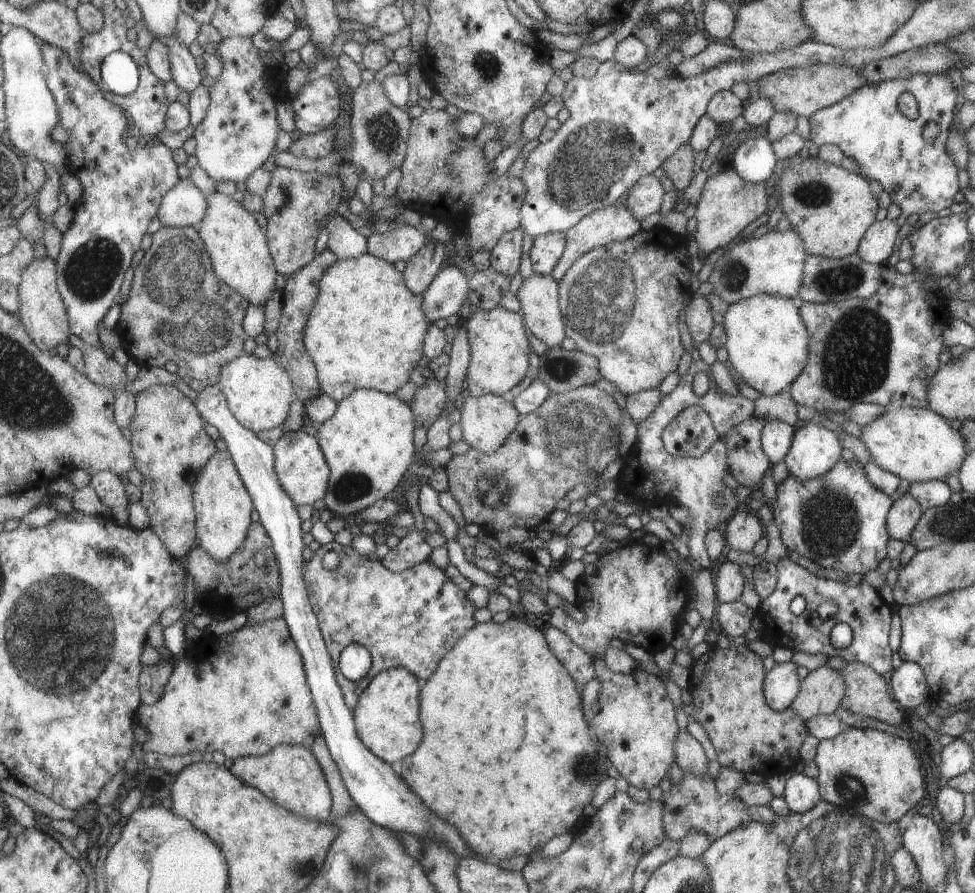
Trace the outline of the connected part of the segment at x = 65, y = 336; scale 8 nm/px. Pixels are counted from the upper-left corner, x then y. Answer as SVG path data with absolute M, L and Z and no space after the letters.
M47 257L33 261L25 270L19 286L20 314L19 317L35 341L35 344L44 351L50 351L59 344L69 344L70 316L67 312L62 294L58 287L58 266Z

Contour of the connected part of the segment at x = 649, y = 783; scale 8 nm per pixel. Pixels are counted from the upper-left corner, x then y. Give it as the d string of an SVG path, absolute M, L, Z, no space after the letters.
M603 656L595 657L594 665L600 686L596 700L600 704L600 709L597 713L591 714L591 730L594 730L598 741L607 747L608 758L619 775L629 785L648 791L653 786L658 786L664 776L668 776L670 766L674 762L672 742L678 728L675 723L674 706L667 696L664 682L661 677L640 669L633 668L628 674L613 672L603 662Z

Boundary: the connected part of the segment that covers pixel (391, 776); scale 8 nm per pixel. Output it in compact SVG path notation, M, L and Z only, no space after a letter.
M216 384L209 385L197 393L195 409L198 410L203 422L214 426L223 438L226 450L230 452L242 482L254 501L258 521L262 523L274 542L281 578L279 597L282 604L282 617L290 631L290 637L294 639L295 646L302 655L306 681L318 713L320 733L350 798L377 826L389 829L393 833L407 832L419 840L435 839L441 841L450 851L459 853L460 857L482 859L468 848L453 826L435 815L404 783L396 766L383 762L378 756L370 753L359 740L355 732L352 709L348 709L343 702L342 692L335 680L330 656L318 627L318 620L308 601L301 574L301 565L304 561L301 550L304 545L301 541L302 533L299 525L302 520L296 511L298 506L293 504L277 480L273 449L257 438L256 433L242 427L235 420L227 408L224 394Z

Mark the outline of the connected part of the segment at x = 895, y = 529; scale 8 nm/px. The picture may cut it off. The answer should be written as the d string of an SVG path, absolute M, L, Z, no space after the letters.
M907 492L894 500L886 514L887 530L891 538L907 542L922 511L920 504Z

